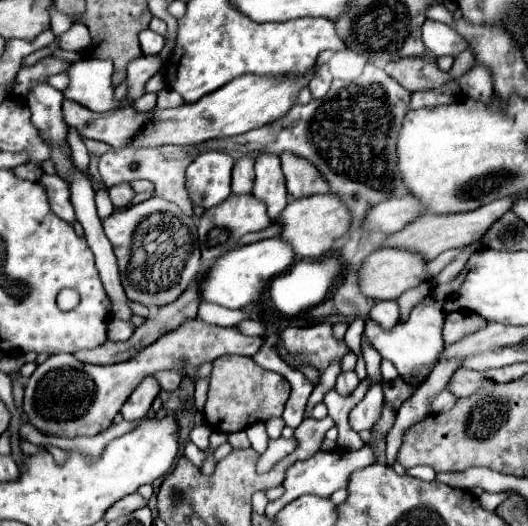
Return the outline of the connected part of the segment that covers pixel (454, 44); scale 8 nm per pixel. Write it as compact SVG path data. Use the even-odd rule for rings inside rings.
M428 19L422 25L422 43L424 43L426 51L436 59L444 57L444 55L456 57L458 53L468 49L468 43L456 33L454 27L448 27L448 25L432 21L432 19Z

